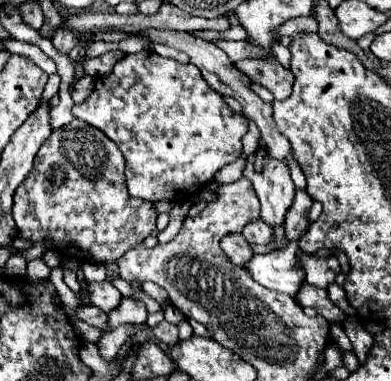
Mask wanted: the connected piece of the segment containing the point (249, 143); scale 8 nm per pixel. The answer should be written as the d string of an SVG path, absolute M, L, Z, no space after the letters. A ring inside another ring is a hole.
M249 119L247 120L249 123L249 131L242 139L243 148L241 154L241 157L245 160L255 152L261 141L260 131L258 127L255 125L255 123L249 121Z

